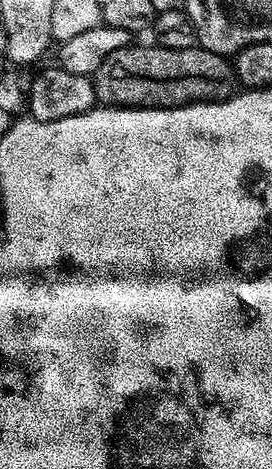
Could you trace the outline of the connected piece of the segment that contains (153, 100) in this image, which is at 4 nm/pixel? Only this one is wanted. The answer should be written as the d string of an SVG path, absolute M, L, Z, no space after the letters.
M127 46L108 54L94 72L94 95L103 105L115 108L182 108L185 104L209 104L216 100L227 100L235 95L236 77L233 63L227 57L208 51L207 48L192 47L188 50L171 48L134 48Z

